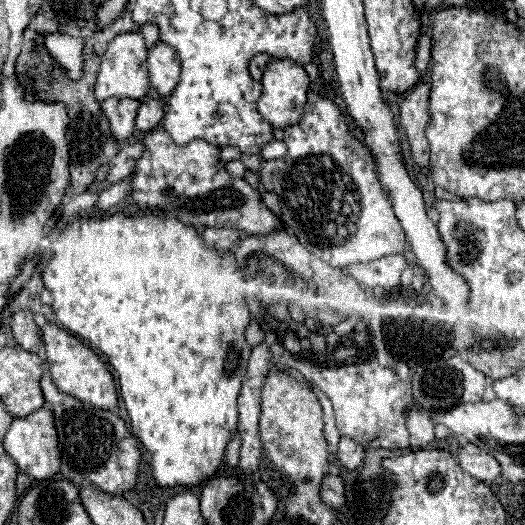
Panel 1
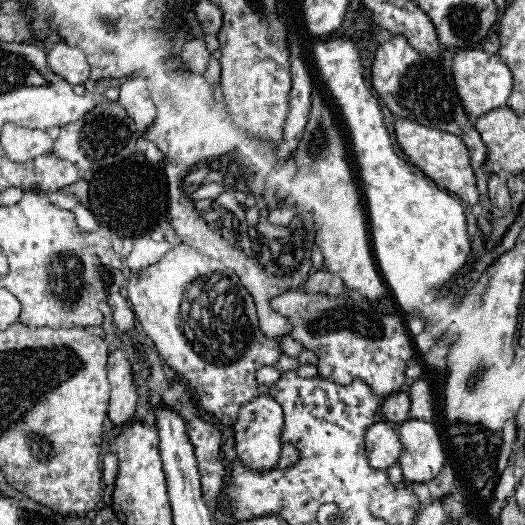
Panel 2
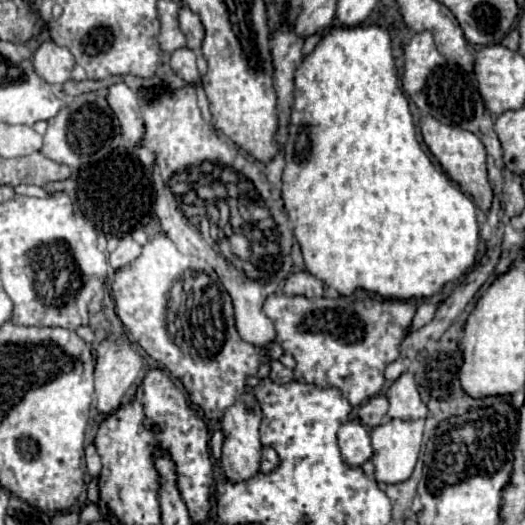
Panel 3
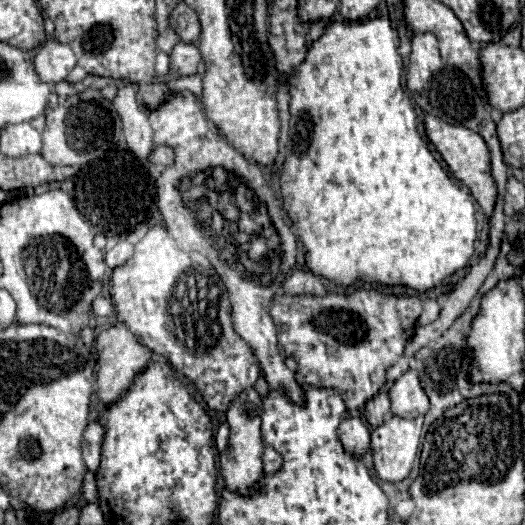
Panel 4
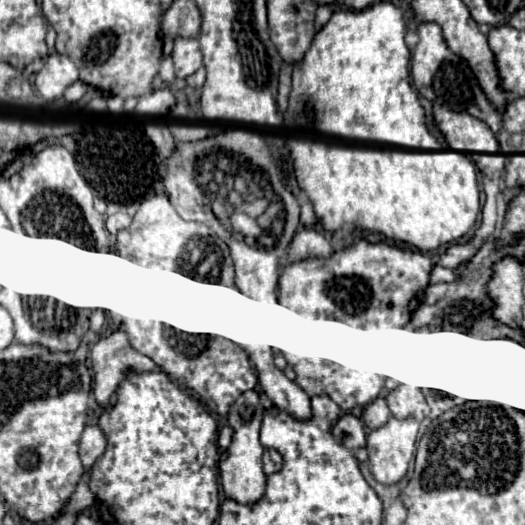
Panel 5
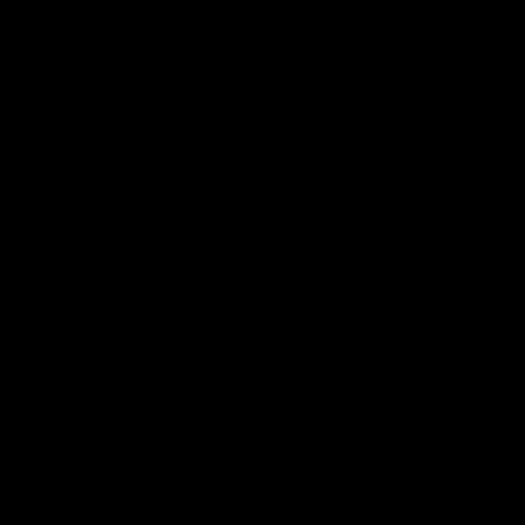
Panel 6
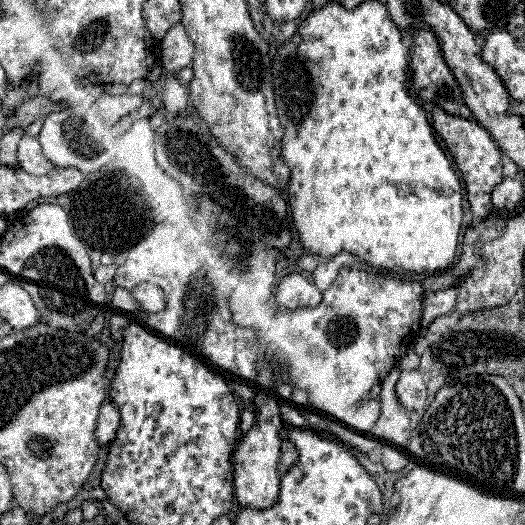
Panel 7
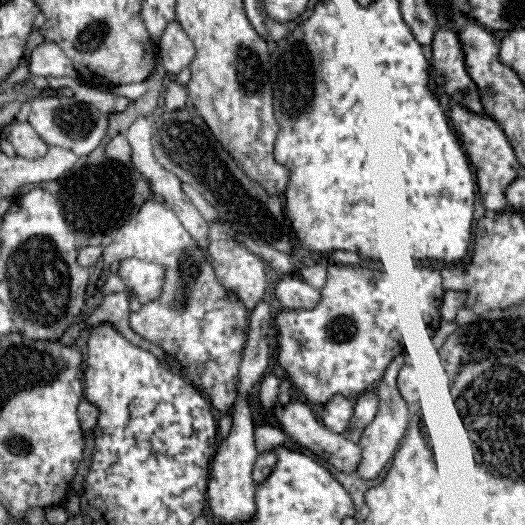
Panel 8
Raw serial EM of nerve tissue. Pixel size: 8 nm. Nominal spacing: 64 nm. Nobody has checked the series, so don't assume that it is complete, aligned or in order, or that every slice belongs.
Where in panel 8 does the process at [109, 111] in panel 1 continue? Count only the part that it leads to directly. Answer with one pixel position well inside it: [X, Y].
[410, 383]

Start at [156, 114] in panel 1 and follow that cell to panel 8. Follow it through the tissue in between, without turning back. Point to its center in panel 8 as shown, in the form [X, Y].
[367, 407]

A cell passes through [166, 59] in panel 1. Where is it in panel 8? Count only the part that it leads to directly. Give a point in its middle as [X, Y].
[339, 411]

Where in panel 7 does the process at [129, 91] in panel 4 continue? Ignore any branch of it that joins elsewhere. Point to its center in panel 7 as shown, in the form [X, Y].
[136, 149]

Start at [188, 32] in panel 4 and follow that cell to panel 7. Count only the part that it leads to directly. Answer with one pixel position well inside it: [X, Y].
[163, 9]

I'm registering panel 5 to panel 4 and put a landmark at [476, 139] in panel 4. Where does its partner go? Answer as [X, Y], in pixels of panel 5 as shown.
[479, 130]

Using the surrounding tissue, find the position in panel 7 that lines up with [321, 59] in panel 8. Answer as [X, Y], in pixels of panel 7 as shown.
[321, 56]

